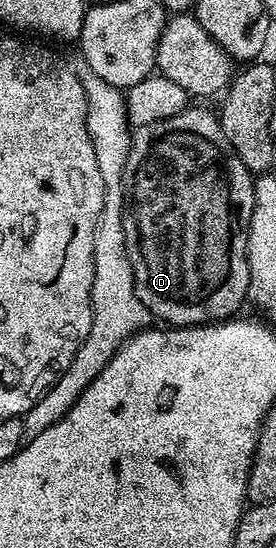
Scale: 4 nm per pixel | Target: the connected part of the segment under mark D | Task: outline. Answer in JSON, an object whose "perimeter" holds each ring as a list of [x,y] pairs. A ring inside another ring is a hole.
{"perimeter":[[[190,106],[184,108],[175,118],[163,118],[163,122],[151,122],[151,126],[143,126],[132,133],[129,142],[129,153],[121,179],[121,221],[123,222],[123,238],[125,254],[129,257],[129,266],[133,270],[133,284],[137,287],[137,297],[143,306],[149,309],[158,321],[169,326],[192,328],[195,324],[211,324],[228,320],[241,308],[241,303],[249,296],[249,219],[255,206],[253,186],[255,176],[240,161],[239,154],[232,148],[231,142],[224,136],[218,117],[205,108]]]}

